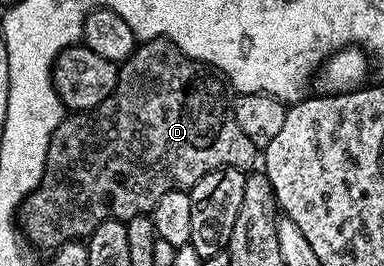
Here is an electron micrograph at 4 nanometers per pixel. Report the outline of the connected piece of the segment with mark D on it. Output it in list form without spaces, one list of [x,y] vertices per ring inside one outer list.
[[[157,38],[137,43],[136,49],[130,54],[130,58],[126,58],[124,63],[119,65],[116,73],[116,85],[112,93],[98,106],[88,109],[87,112],[65,115],[64,120],[58,126],[58,130],[54,130],[54,134],[50,138],[50,150],[46,154],[46,170],[42,174],[42,182],[25,198],[18,213],[18,227],[23,239],[33,249],[48,248],[47,250],[55,250],[62,244],[83,241],[91,236],[92,231],[99,224],[107,220],[127,222],[133,220],[135,216],[151,213],[155,204],[164,194],[168,194],[170,191],[191,190],[203,176],[214,170],[219,168],[251,169],[253,167],[251,164],[255,160],[257,163],[258,149],[254,146],[254,142],[250,142],[250,138],[246,138],[246,134],[242,134],[238,122],[234,122],[232,100],[227,91],[229,92],[229,89],[226,87],[225,81],[209,65],[201,64],[200,61],[190,58],[172,41]]]

